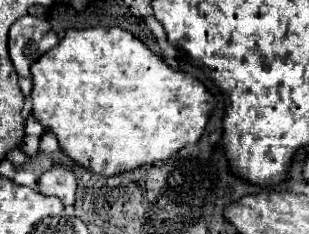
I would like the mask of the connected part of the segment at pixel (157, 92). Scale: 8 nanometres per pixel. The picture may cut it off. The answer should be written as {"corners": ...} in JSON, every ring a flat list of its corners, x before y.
{"corners":[[122,28,66,30,52,52,32,64,32,118,52,132,62,152,78,166,102,176,116,176,146,164,172,158,186,144,196,142,208,122,216,100,202,82,190,74,172,70,138,38]]}

